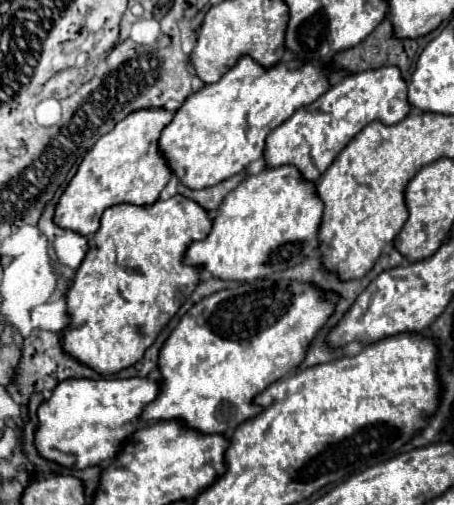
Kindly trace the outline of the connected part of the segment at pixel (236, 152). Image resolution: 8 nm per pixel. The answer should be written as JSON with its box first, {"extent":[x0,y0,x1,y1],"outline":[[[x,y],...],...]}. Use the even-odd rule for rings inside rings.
{"extent":[158,57,330,189],"outline":[[[242,57],[220,81],[204,85],[200,91],[188,95],[172,121],[162,129],[158,147],[168,161],[170,171],[188,189],[204,189],[240,173],[250,161],[264,153],[266,135],[282,125],[298,107],[310,105],[324,91],[328,91],[330,69],[318,65],[302,65],[298,59],[270,69]]]}

